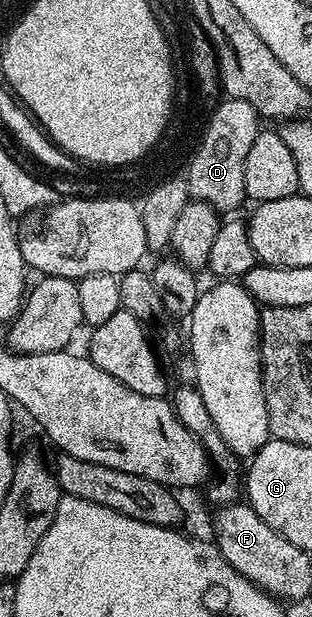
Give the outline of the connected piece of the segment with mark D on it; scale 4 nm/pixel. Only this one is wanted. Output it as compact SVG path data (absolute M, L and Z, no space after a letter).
M222 99L207 117L209 125L196 145L196 152L187 164L189 195L194 200L202 200L222 214L233 214L241 203L246 203L243 166L259 131L259 117L251 102Z

